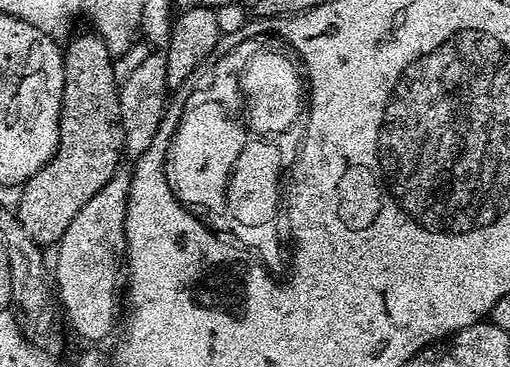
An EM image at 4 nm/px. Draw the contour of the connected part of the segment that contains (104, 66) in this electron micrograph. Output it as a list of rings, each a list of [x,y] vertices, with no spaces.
[[[87,33],[78,35],[76,39],[73,37],[67,43],[68,50],[66,46],[63,51],[64,87],[60,101],[58,148],[51,160],[29,182],[23,183],[19,191],[21,194],[18,217],[22,228],[26,228],[26,232],[30,232],[30,236],[44,248],[59,242],[74,216],[77,216],[93,199],[94,194],[121,169],[120,158],[125,157],[123,128],[119,118],[118,76],[116,78],[116,70],[112,67],[114,55],[108,51],[99,34]]]

